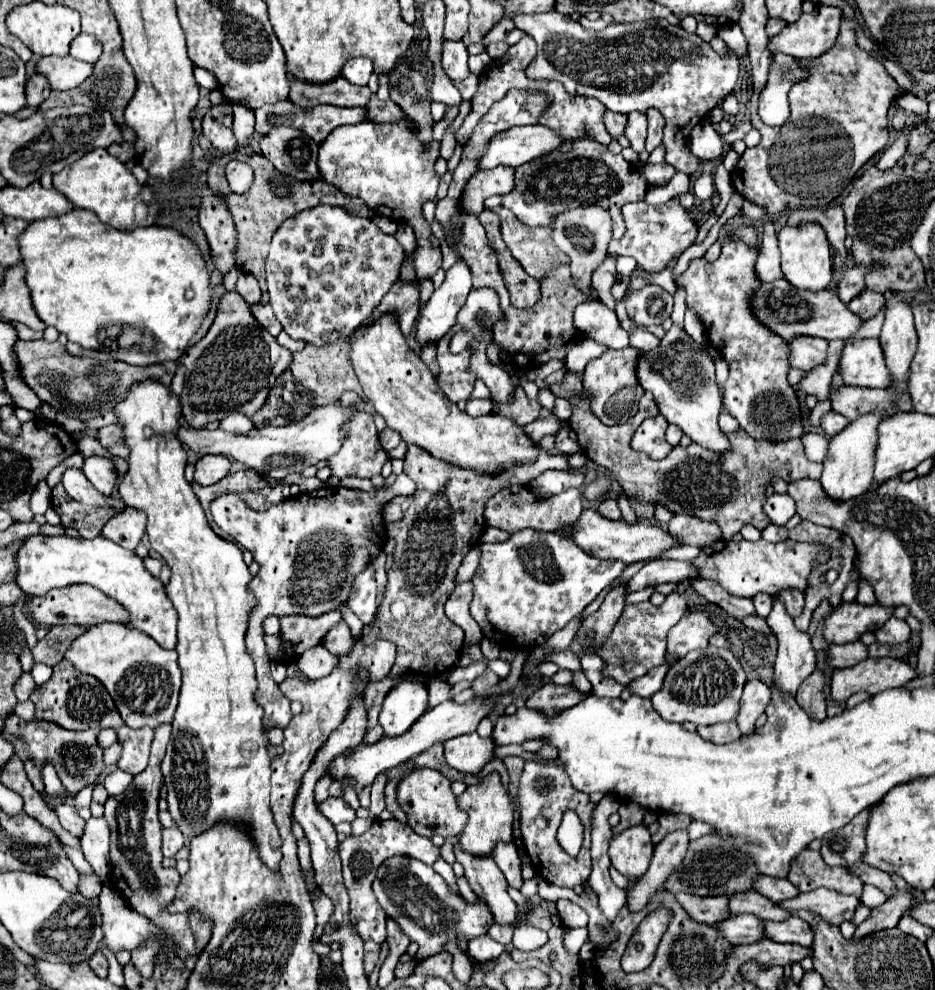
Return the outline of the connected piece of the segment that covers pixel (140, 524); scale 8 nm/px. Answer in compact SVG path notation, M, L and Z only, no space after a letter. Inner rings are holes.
M126 508L124 512L116 514L104 524L100 536L114 540L122 548L134 550L140 544L144 530L146 530L146 516L142 512L136 512L134 508Z

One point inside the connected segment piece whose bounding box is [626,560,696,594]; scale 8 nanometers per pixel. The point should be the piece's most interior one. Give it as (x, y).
(657, 572)

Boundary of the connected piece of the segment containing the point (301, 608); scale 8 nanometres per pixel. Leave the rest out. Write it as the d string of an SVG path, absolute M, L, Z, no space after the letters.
M400 474L388 490L360 492L342 486L324 486L314 492L286 498L264 512L248 508L234 494L222 494L212 500L210 510L214 522L230 534L238 546L248 548L260 564L258 574L248 584L248 590L256 598L256 606L248 616L246 650L256 664L258 690L254 700L264 708L262 722L266 730L276 726L284 728L290 722L292 712L290 702L282 696L270 674L270 658L262 640L262 620L270 614L320 616L346 602L354 576L366 568L366 564L382 550L382 542L386 542L382 506L398 494L412 496L414 492L416 484L406 474Z

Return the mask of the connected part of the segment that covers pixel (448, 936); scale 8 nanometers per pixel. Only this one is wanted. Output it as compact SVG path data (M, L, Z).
M392 856L384 860L378 866L372 890L388 918L392 918L402 932L420 946L416 952L418 960L444 952L446 942L458 942L458 938L468 942L476 936L484 936L492 926L492 914L484 902L476 900L474 904L468 904L460 894L452 892L446 880L428 864L408 856Z

